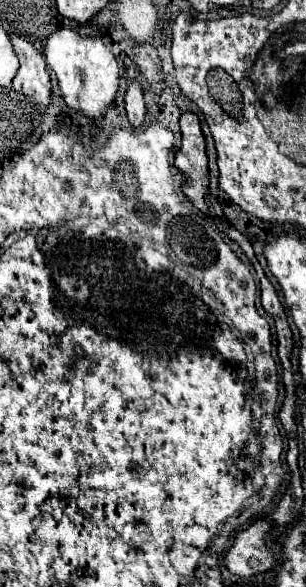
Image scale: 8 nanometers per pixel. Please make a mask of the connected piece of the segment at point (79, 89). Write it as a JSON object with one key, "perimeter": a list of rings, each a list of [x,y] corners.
{"perimeter":[[[59,28],[45,42],[45,60],[57,74],[65,104],[99,120],[105,108],[115,100],[119,88],[119,64],[103,40],[97,36],[81,36],[73,28]]]}

